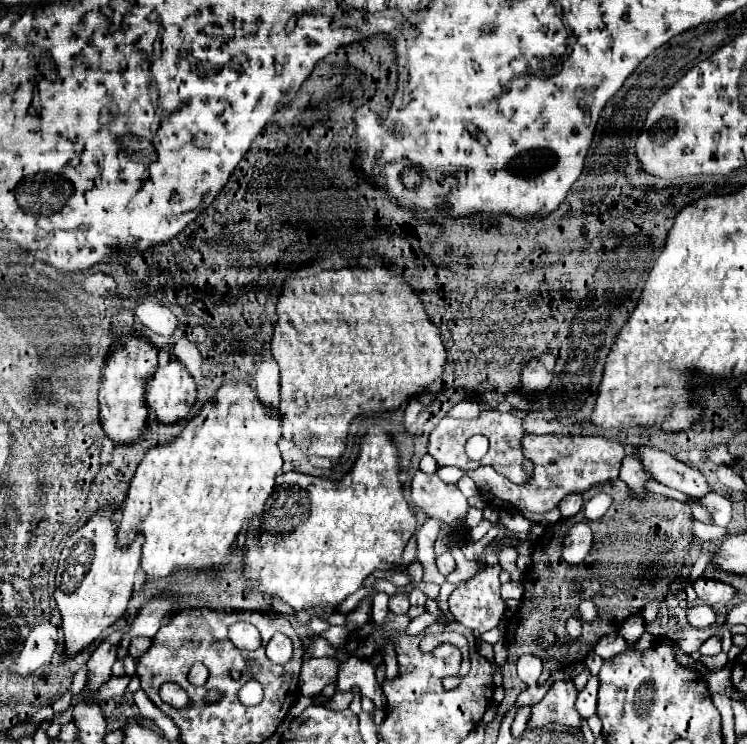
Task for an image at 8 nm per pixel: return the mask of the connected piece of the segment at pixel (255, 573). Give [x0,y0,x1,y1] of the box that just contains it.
[243,428,417,624]

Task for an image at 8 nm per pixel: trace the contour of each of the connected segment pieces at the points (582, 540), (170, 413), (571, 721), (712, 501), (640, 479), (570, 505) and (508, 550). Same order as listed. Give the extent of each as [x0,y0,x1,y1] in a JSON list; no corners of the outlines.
[[563,524,591,564],[147,360,197,426],[527,682,581,728],[695,492,731,526],[619,452,649,498],[559,494,583,518],[499,547,523,581]]

